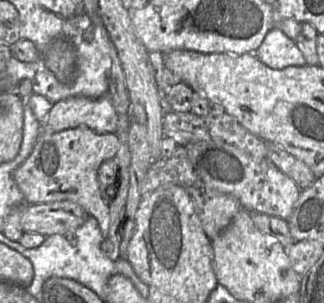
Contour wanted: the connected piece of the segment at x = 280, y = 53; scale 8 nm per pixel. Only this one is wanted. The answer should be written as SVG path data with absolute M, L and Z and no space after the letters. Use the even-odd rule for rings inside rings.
M278 27L267 33L255 53L266 66L275 70L306 65L306 60L296 43Z

